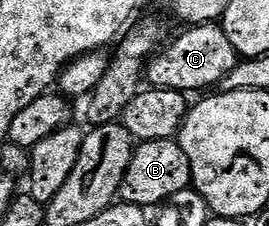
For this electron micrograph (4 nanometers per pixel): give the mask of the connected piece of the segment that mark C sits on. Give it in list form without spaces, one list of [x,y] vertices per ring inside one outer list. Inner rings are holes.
[[[222,24],[193,25],[182,31],[184,33],[171,46],[168,44],[151,58],[145,70],[146,84],[157,89],[176,89],[184,95],[192,95],[198,89],[214,90],[219,81],[225,79],[225,75],[229,75],[229,71],[239,64],[240,54],[226,38]]]

